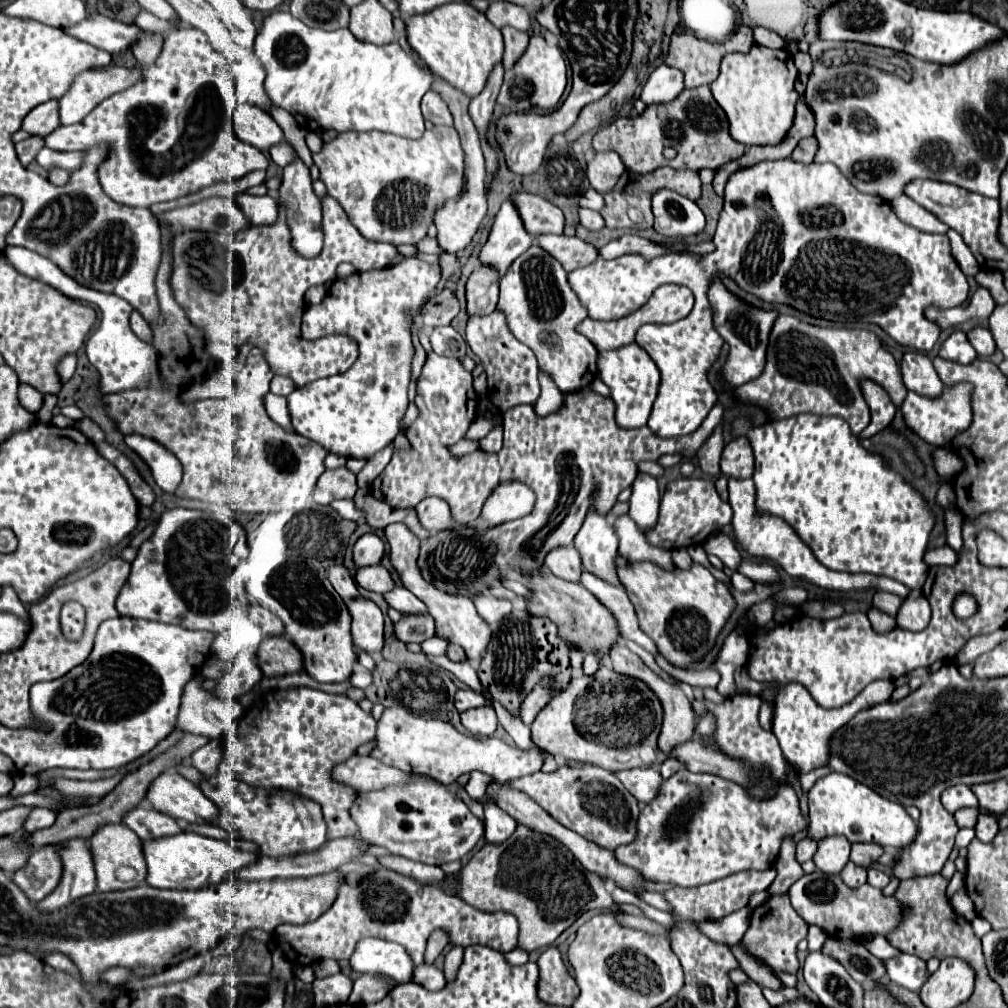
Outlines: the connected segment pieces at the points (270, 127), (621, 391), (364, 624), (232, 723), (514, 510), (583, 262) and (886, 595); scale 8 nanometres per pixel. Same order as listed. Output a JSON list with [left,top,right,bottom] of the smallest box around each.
[[233,104,283,152],[597,342,659,428],[347,598,383,654],[177,678,245,740],[481,482,535,526],[539,234,599,272],[873,592,903,617]]

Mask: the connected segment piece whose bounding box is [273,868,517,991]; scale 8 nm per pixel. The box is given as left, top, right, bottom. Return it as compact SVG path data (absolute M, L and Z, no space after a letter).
M377 870L367 876L361 886L351 888L343 884L339 888L339 898L335 904L315 922L295 926L281 924L273 936L291 964L313 964L323 958L323 954L353 954L357 942L361 938L385 938L389 942L401 944L414 962L414 981L429 991L439 991L446 986L442 970L434 964L424 963L427 940L435 930L445 930L451 938L453 946L469 946L483 944L499 952L509 952L517 948L517 918L499 912L487 914L471 908L461 898L451 896L439 888L423 886L407 876L401 876L393 870Z

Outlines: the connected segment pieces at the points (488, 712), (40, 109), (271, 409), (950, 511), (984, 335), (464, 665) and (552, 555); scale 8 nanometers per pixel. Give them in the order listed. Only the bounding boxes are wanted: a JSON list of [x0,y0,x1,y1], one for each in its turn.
[[461,706,497,736],[21,100,59,136],[265,392,295,432],[945,506,963,550],[967,328,997,358],[429,656,487,694],[545,546,583,582]]

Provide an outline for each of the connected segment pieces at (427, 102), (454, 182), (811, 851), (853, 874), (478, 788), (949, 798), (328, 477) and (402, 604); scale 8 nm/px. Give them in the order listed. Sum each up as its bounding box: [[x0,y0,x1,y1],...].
[[421,92,453,126],[313,128,465,246],[797,840,817,864],[841,862,867,888],[467,770,493,800],[941,784,977,812],[315,468,357,504],[385,586,427,614]]

